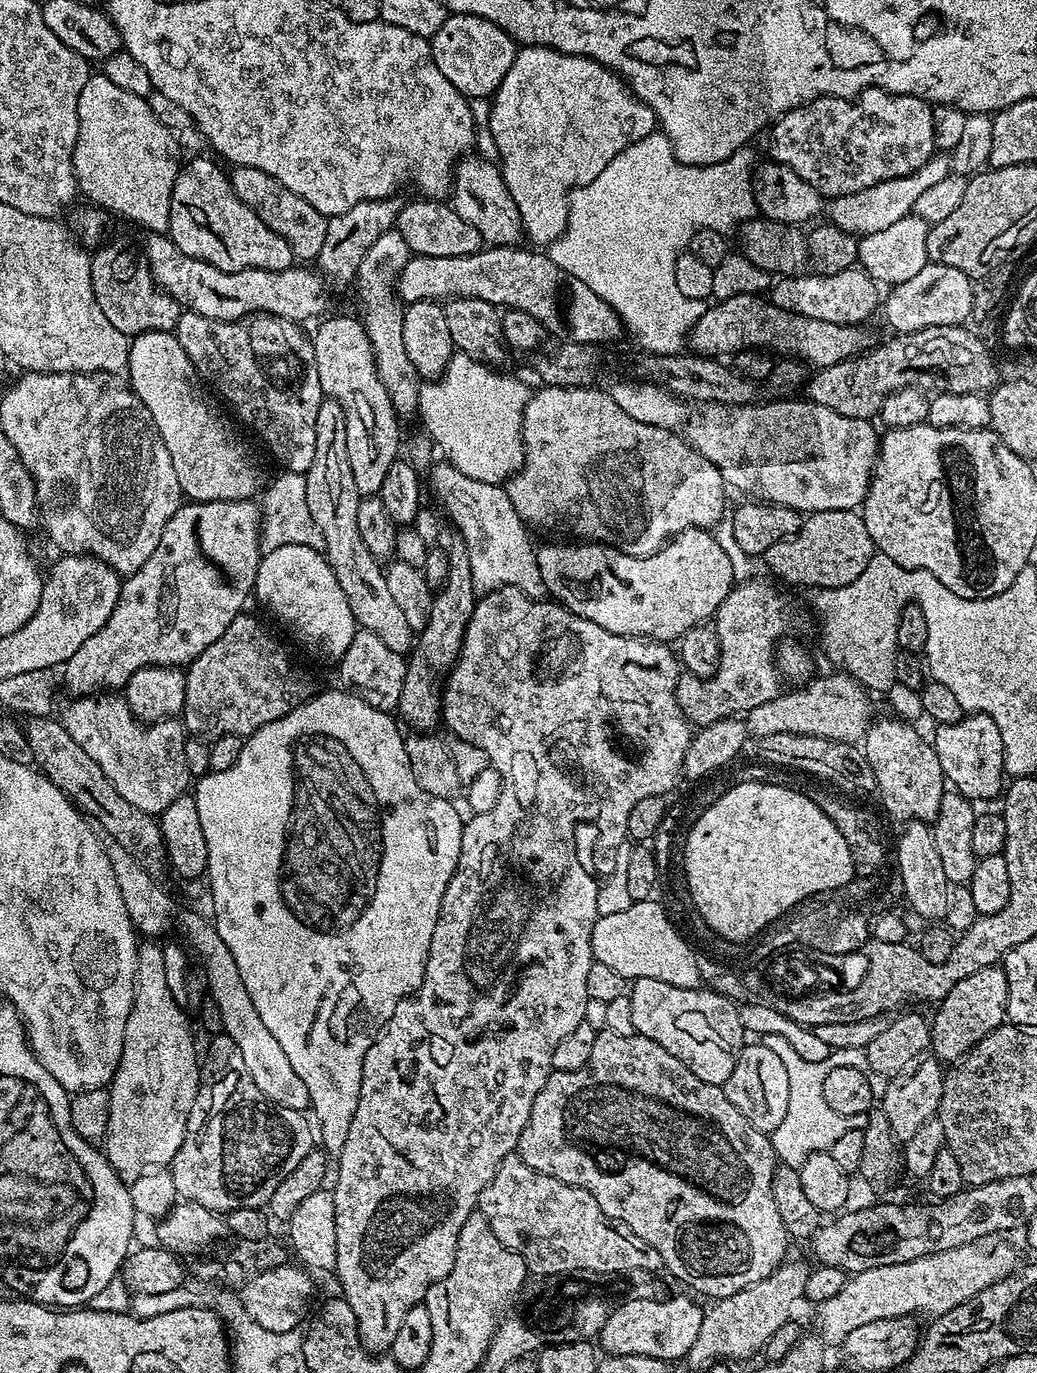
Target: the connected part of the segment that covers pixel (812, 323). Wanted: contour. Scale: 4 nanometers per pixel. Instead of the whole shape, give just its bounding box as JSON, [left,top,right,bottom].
[686,294,874,370]

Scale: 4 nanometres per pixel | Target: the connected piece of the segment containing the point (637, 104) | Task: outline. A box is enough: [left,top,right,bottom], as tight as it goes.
[488,47,658,246]

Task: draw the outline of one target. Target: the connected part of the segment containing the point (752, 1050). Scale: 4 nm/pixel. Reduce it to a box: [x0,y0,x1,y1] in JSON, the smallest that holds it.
[723,1043,790,1134]

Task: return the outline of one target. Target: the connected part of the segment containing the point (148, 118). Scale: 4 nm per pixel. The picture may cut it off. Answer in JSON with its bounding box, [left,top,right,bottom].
[72,74,182,233]

